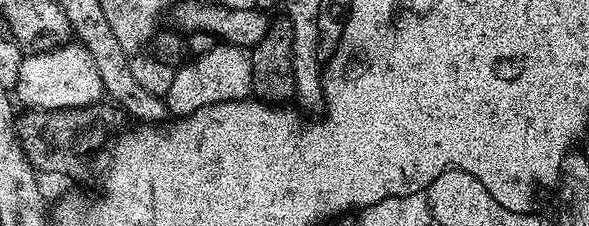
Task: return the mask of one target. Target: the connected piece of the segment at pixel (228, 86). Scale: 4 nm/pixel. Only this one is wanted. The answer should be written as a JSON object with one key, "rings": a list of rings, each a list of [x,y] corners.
{"rings":[[[220,43],[211,51],[193,58],[194,62],[183,64],[172,79],[172,87],[164,98],[166,108],[174,115],[193,115],[219,105],[225,101],[240,101],[251,96],[254,84],[252,83],[252,62],[249,56],[237,45]]]}

